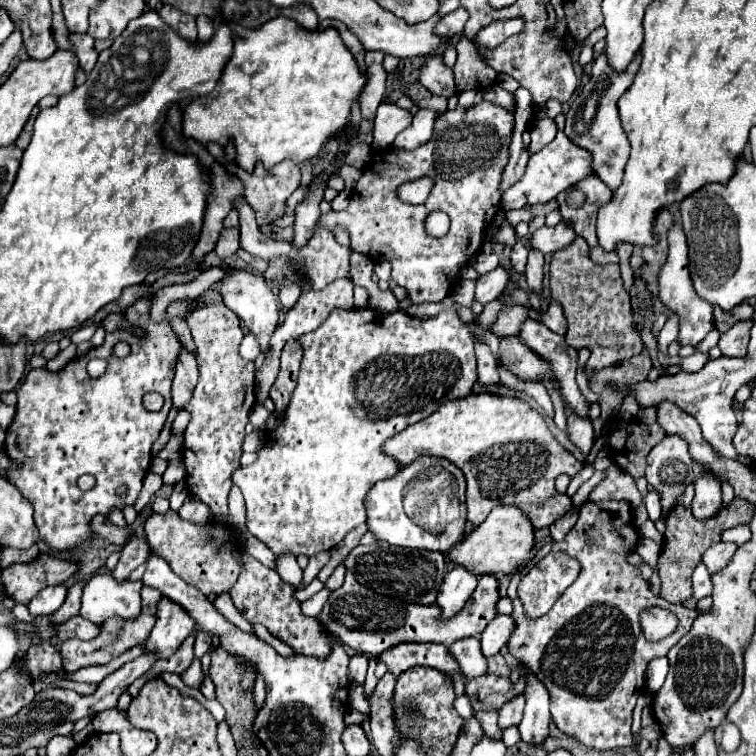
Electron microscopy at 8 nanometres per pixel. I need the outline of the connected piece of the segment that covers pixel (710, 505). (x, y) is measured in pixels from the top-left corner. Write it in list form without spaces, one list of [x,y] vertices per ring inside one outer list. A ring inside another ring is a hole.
[[[705,469],[695,479],[695,497],[691,503],[693,515],[703,521],[705,517],[713,517],[717,513],[717,509],[721,509],[721,505],[723,505],[721,485],[719,485],[717,477]]]

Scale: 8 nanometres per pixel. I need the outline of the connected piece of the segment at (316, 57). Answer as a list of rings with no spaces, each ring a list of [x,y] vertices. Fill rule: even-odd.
[[[219,13],[211,19],[221,19],[231,27],[235,47],[227,65],[223,67],[217,87],[209,95],[201,95],[185,107],[183,135],[193,137],[203,145],[213,141],[225,147],[227,141],[235,141],[235,163],[249,173],[257,161],[271,169],[285,159],[295,163],[315,159],[321,153],[323,143],[347,125],[351,115],[351,101],[363,91],[367,81],[367,77],[359,73],[357,63],[341,41],[337,29],[331,27],[325,31],[309,31],[289,17],[277,17],[253,29],[227,21]]]

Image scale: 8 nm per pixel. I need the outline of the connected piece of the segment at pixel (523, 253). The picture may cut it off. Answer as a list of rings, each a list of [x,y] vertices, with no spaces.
[[[517,242],[511,249],[510,260],[511,266],[519,274],[524,273],[527,258],[528,258],[528,248],[521,242]]]

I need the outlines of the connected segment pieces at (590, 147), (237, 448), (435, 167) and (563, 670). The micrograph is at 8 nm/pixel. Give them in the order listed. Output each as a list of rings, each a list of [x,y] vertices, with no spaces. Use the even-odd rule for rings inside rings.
[[[605,55],[597,57],[593,61],[593,71],[591,71],[589,83],[583,87],[583,91],[577,95],[577,99],[571,103],[571,107],[565,115],[563,133],[577,147],[591,153],[593,171],[597,177],[601,177],[601,181],[605,181],[609,185],[609,189],[615,189],[617,185],[621,185],[623,167],[629,157],[629,141],[625,139],[625,131],[621,129],[621,123],[617,117],[617,101],[633,83],[639,63],[641,63],[641,59],[637,55],[625,73],[613,73],[613,69],[609,69],[609,63],[605,63]]]
[[[209,303],[197,309],[197,313],[189,315],[189,329],[193,335],[193,341],[197,345],[197,365],[199,365],[199,383],[193,389],[193,397],[189,403],[183,405],[185,411],[191,413],[191,421],[183,433],[183,463],[187,469],[187,489],[193,497],[203,501],[211,507],[213,517],[217,523],[223,523],[227,519],[227,495],[231,491],[231,473],[239,467],[241,457],[241,445],[245,437],[245,425],[249,409],[255,405],[255,361],[245,361],[239,355],[239,345],[245,337],[245,331],[241,327],[241,321],[235,313],[229,313],[225,305],[221,303]]]
[[[489,101],[473,107],[457,105],[445,111],[435,119],[433,137],[417,149],[403,151],[387,147],[377,151],[353,187],[349,207],[323,215],[319,227],[333,231],[337,225],[343,225],[351,233],[353,251],[389,261],[391,277],[407,291],[413,303],[443,301],[457,285],[461,271],[481,251],[483,233],[493,225],[501,209],[501,175],[509,161],[513,125],[513,113]],[[421,177],[435,181],[427,201],[421,205],[403,203],[391,191]],[[433,211],[443,211],[451,219],[449,233],[441,239],[431,239],[425,227],[421,227]]]
[[[599,501],[599,503],[585,503],[579,511],[577,525],[569,531],[569,535],[561,542],[550,543],[551,551],[563,551],[581,563],[579,579],[567,587],[567,591],[555,601],[549,613],[539,619],[527,619],[523,613],[523,605],[519,597],[513,599],[513,621],[515,629],[509,639],[509,653],[519,659],[533,675],[545,685],[551,697],[551,719],[559,731],[579,739],[583,745],[591,749],[615,749],[633,743],[631,735],[631,713],[639,699],[639,691],[645,687],[645,669],[647,663],[655,657],[667,655],[669,649],[689,633],[693,621],[697,619],[697,609],[687,609],[683,605],[671,605],[663,597],[655,597],[649,591],[649,583],[641,577],[639,569],[629,565],[625,555],[631,553],[639,541],[639,535],[633,527],[631,519],[631,505],[627,501]],[[647,605],[665,605],[671,613],[677,615],[679,625],[677,629],[659,639],[649,641],[645,639],[639,623],[639,613]]]

